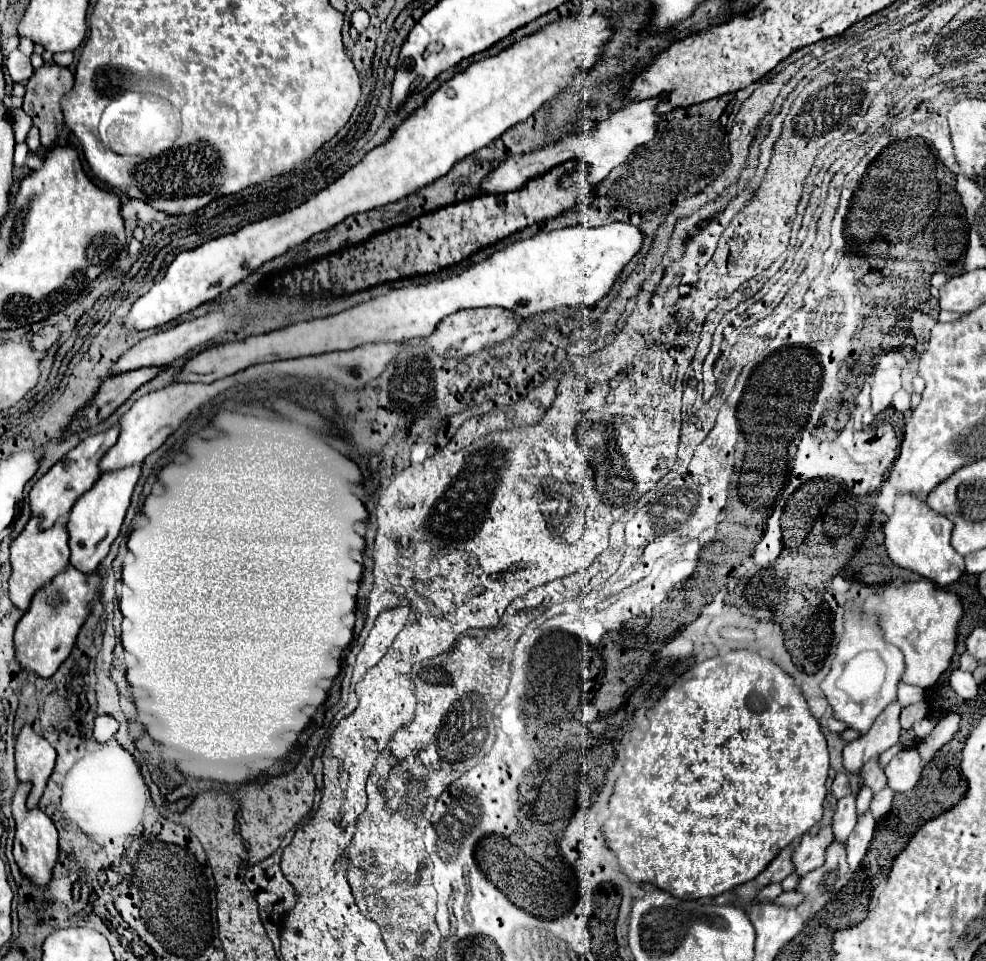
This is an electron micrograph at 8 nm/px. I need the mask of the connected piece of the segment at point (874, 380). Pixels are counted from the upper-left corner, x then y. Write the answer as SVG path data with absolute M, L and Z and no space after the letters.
M899 368L875 370L871 376L873 414L879 414L887 406L891 406L891 398L899 388L901 388L901 370Z

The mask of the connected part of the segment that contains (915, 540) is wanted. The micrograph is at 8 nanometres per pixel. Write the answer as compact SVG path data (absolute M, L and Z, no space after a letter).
M899 494L895 500L895 512L889 516L889 520L883 526L885 532L885 548L889 552L889 558L931 582L937 586L949 586L955 580L961 578L965 572L965 560L961 554L957 554L949 542L953 530L953 522L945 516L933 512L923 500L913 498L913 494Z

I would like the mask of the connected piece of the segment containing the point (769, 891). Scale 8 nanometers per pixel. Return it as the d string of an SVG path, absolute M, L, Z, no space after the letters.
M767 884L759 894L757 894L757 902L767 902L767 900L775 900L781 894L781 884Z

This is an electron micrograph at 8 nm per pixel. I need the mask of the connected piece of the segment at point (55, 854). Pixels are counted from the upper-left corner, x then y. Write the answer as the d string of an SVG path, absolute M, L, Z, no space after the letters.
M19 784L15 796L13 796L13 802L11 802L11 808L13 808L13 816L15 816L15 822L17 822L17 832L15 832L15 844L13 844L13 856L15 856L15 862L21 870L21 874L25 878L31 880L31 884L35 886L47 886L49 880L51 880L51 874L53 874L53 866L59 858L59 840L57 840L57 828L55 824L51 822L51 818L41 812L39 808L35 810L27 810L25 802L27 802L27 796L29 796L29 790L31 790L31 784Z

